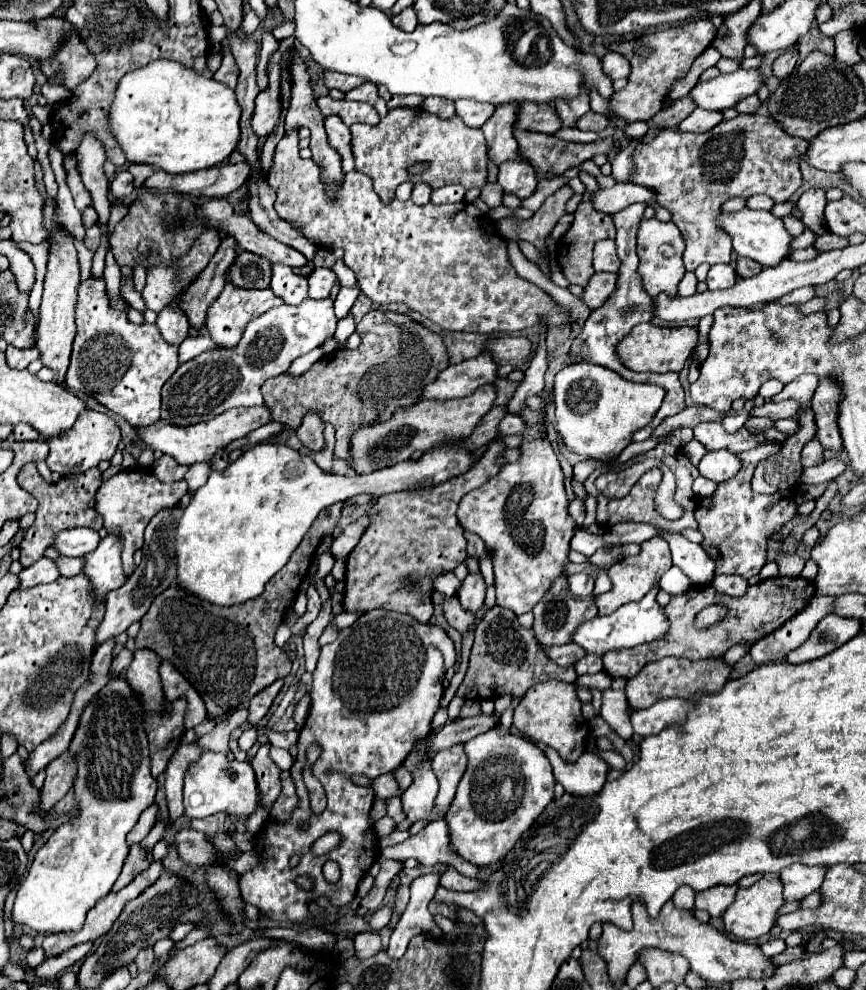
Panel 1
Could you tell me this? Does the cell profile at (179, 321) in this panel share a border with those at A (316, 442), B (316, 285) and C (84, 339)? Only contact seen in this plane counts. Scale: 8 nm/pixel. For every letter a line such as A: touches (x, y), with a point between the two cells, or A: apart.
A: apart
B: apart
C: touches (163, 337)

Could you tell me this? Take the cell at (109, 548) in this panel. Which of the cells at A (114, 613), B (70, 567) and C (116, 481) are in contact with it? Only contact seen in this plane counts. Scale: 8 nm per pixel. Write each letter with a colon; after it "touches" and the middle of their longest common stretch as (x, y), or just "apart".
A: touches (116, 588)
B: touches (84, 564)
C: touches (121, 551)

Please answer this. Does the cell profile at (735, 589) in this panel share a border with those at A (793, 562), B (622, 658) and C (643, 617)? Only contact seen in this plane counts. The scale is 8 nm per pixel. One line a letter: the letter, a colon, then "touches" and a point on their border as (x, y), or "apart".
A: apart
B: touches (728, 594)
C: apart

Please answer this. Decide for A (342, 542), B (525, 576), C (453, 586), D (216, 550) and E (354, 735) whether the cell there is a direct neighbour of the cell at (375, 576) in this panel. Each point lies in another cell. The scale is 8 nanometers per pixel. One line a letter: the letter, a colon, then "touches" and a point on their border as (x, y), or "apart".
A: touches (360, 536)
B: touches (471, 491)
C: touches (438, 578)
D: touches (429, 487)
E: touches (399, 612)

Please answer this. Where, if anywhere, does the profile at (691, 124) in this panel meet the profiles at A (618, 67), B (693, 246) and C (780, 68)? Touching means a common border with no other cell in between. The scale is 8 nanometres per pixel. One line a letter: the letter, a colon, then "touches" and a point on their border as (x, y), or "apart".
A: apart
B: touches (702, 132)
C: apart

